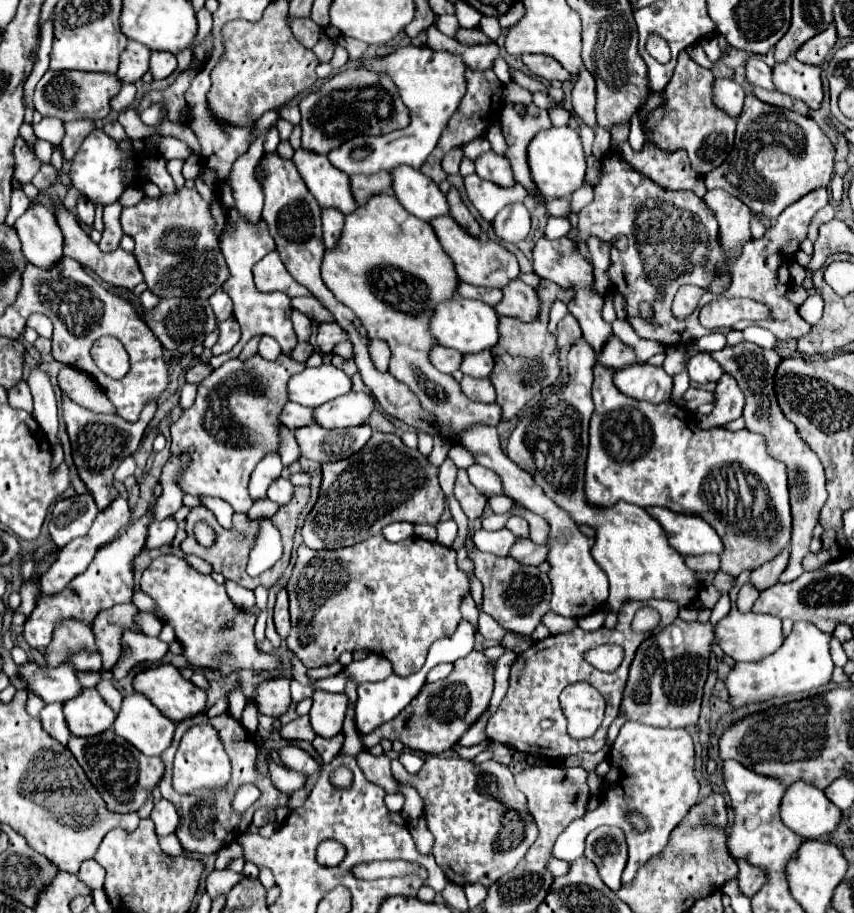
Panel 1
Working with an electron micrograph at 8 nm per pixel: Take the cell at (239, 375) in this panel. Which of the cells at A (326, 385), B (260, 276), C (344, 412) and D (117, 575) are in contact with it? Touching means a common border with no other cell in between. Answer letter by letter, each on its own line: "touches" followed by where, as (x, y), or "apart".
A: touches (288, 380)
B: apart
C: apart
D: touches (178, 484)

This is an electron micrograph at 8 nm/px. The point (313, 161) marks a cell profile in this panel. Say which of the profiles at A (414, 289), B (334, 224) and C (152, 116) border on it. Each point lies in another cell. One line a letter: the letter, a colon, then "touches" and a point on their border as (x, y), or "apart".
A: touches (351, 211)
B: touches (334, 207)
C: apart

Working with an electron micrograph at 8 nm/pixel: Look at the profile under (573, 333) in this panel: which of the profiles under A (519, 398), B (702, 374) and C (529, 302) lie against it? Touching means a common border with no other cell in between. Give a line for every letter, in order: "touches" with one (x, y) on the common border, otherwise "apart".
A: touches (555, 343)
B: apart
C: apart

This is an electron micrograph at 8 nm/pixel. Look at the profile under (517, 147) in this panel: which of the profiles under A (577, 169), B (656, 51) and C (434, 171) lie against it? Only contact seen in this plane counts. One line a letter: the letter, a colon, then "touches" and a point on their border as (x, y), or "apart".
A: touches (527, 147)
B: apart
C: touches (500, 116)

